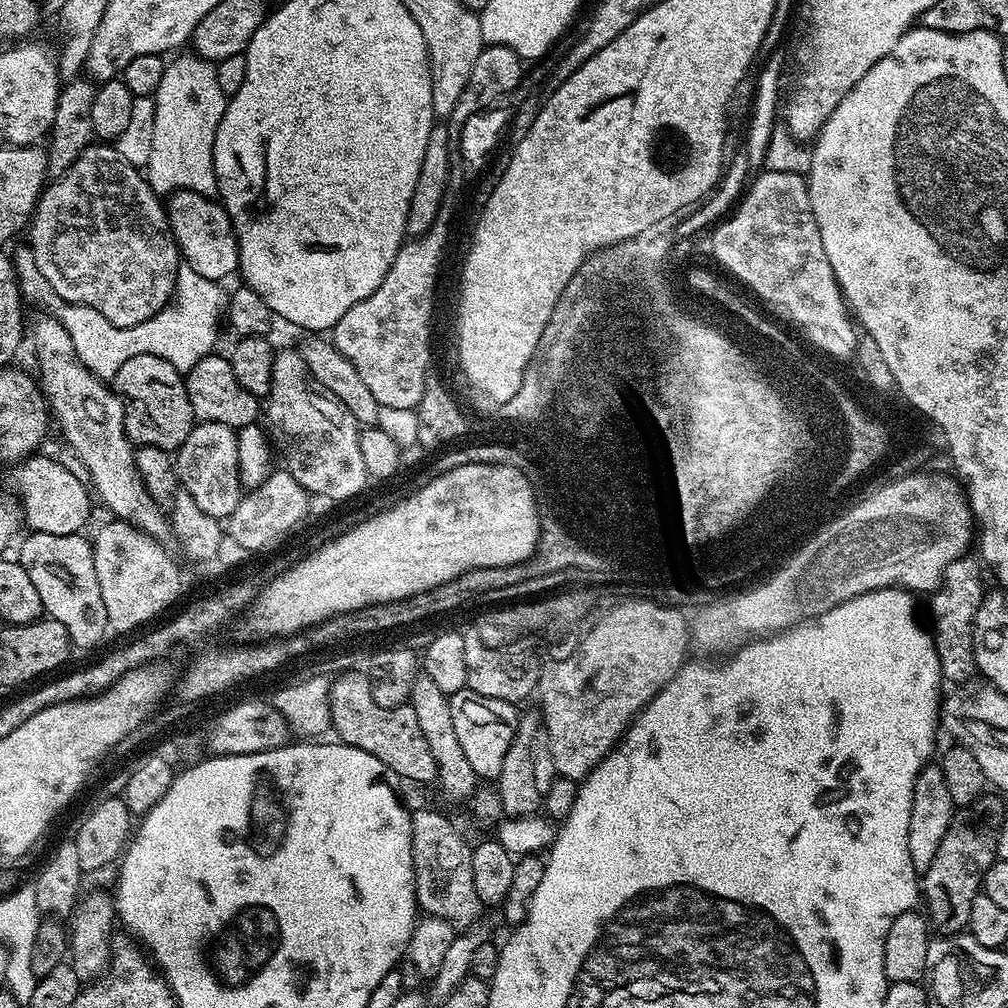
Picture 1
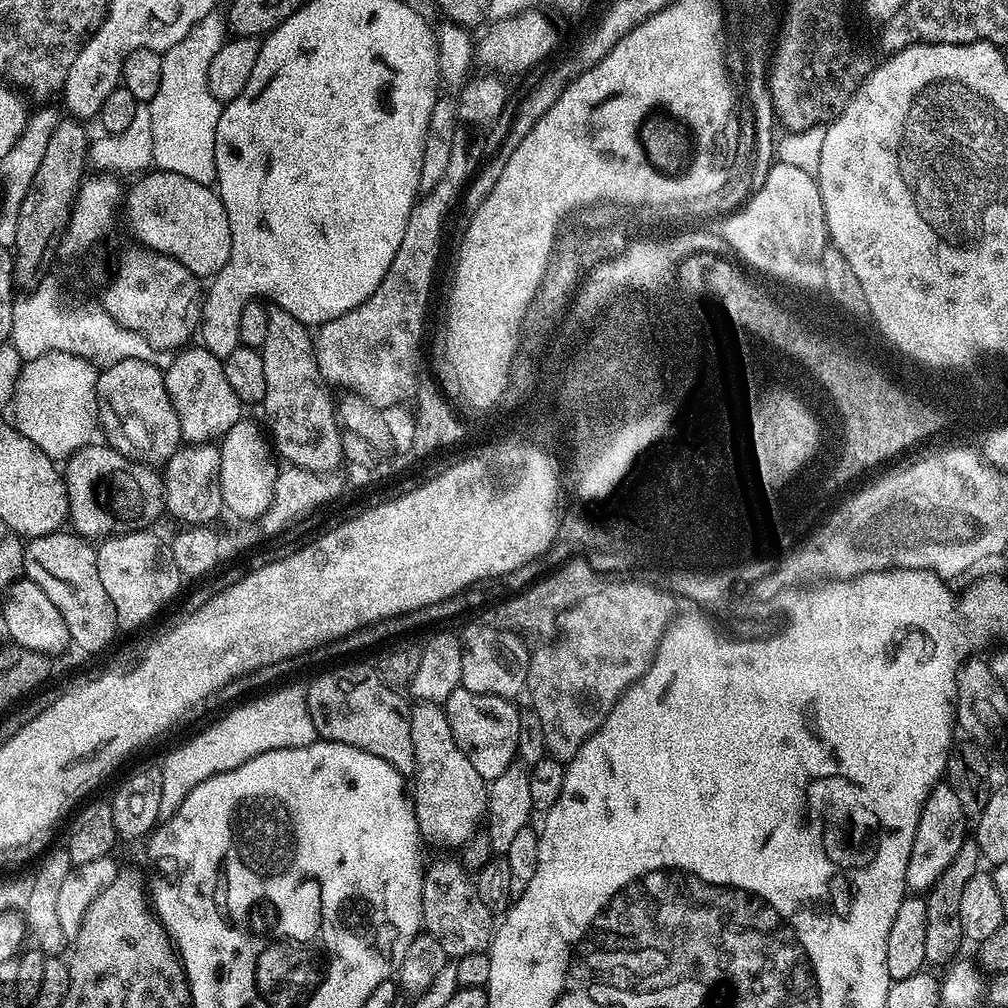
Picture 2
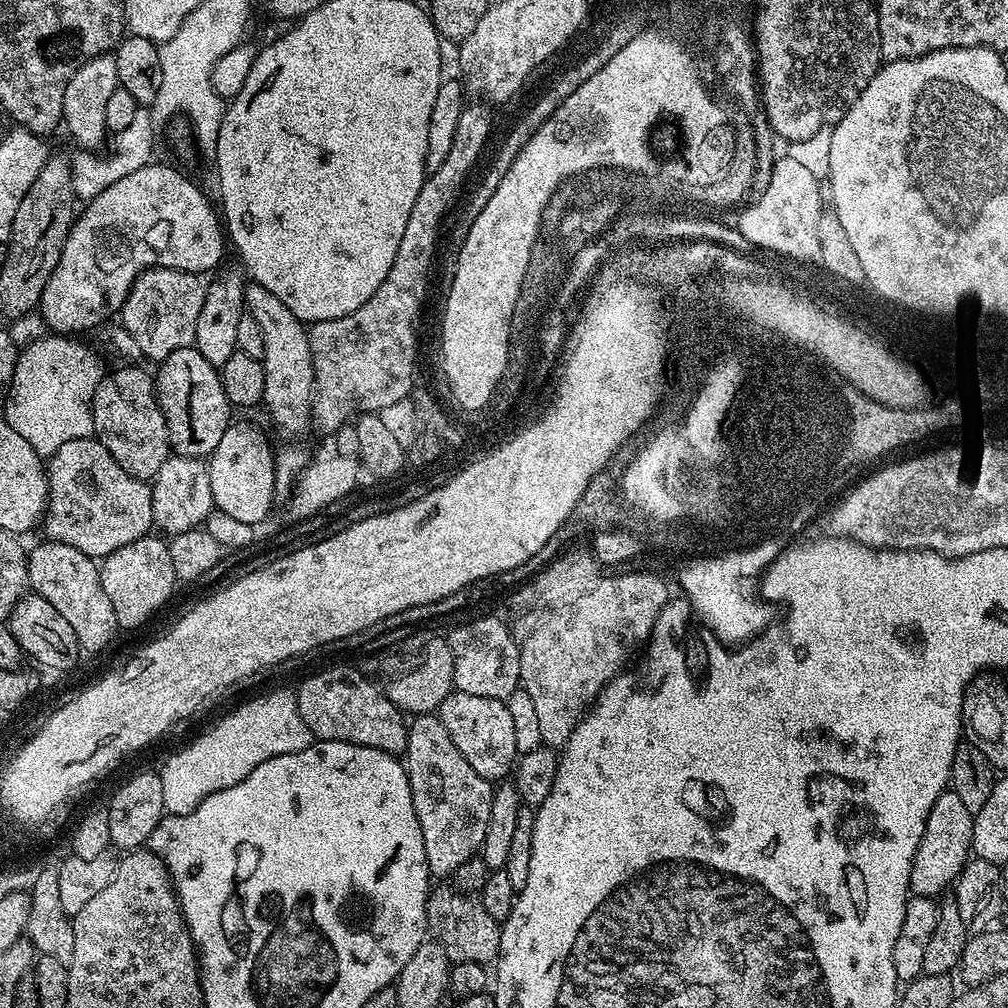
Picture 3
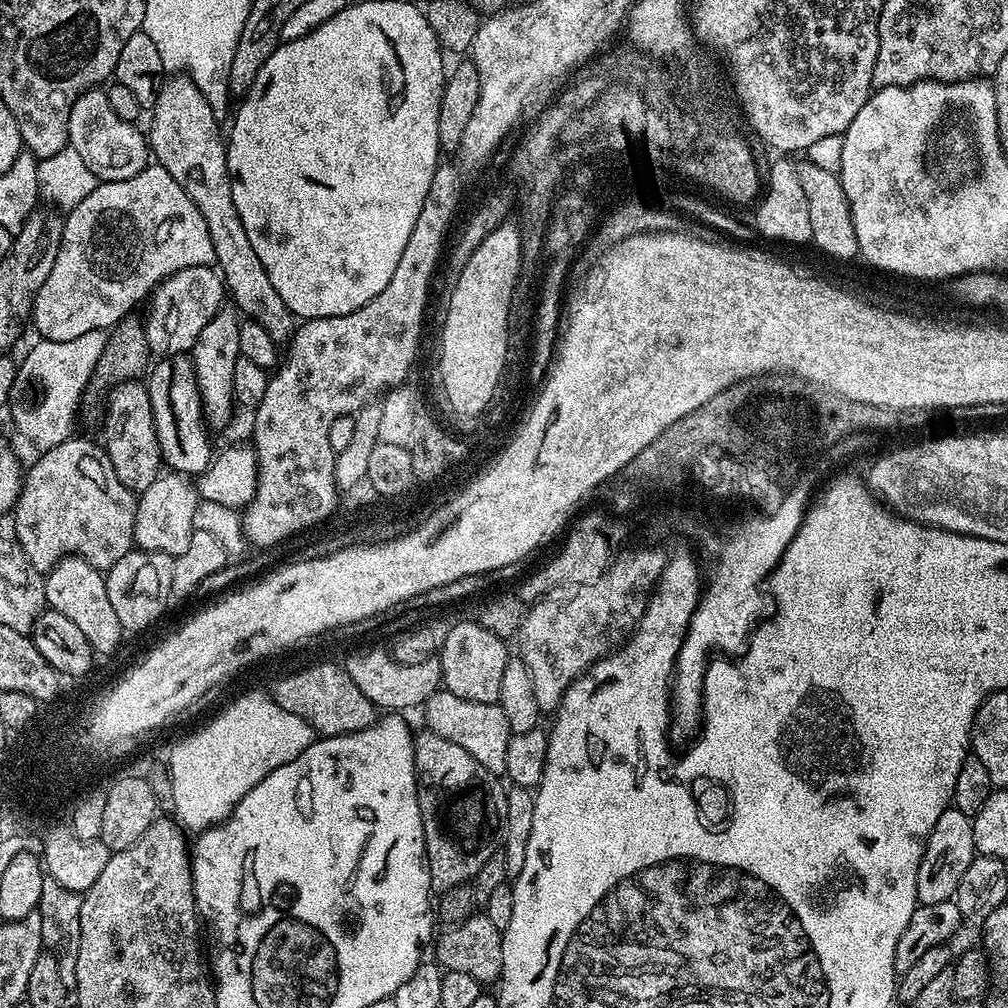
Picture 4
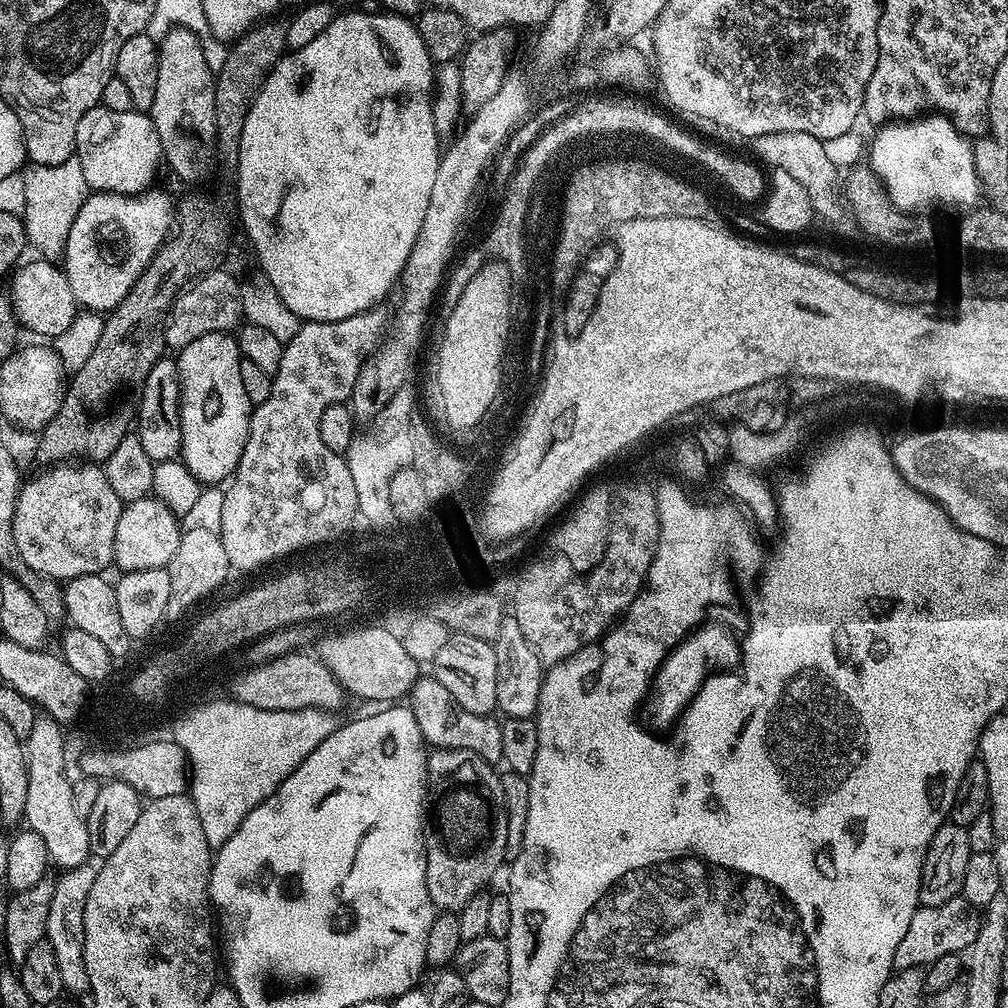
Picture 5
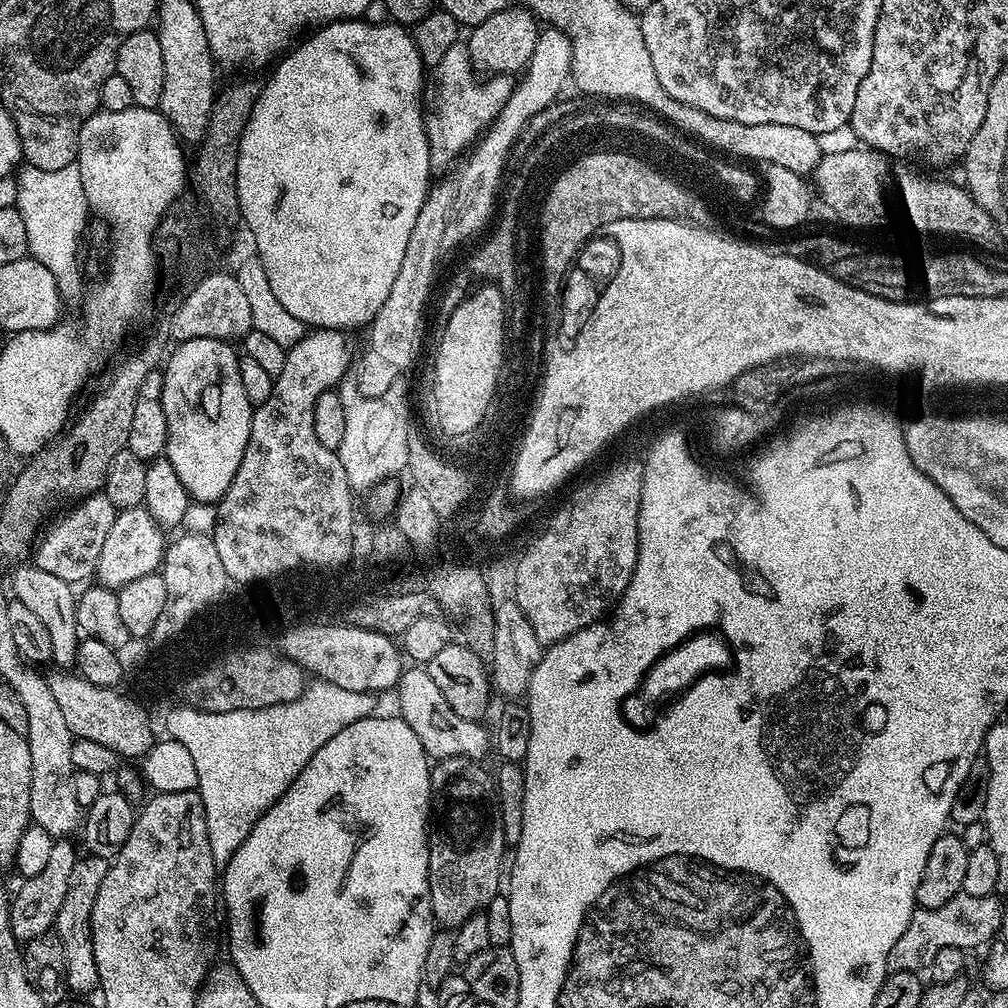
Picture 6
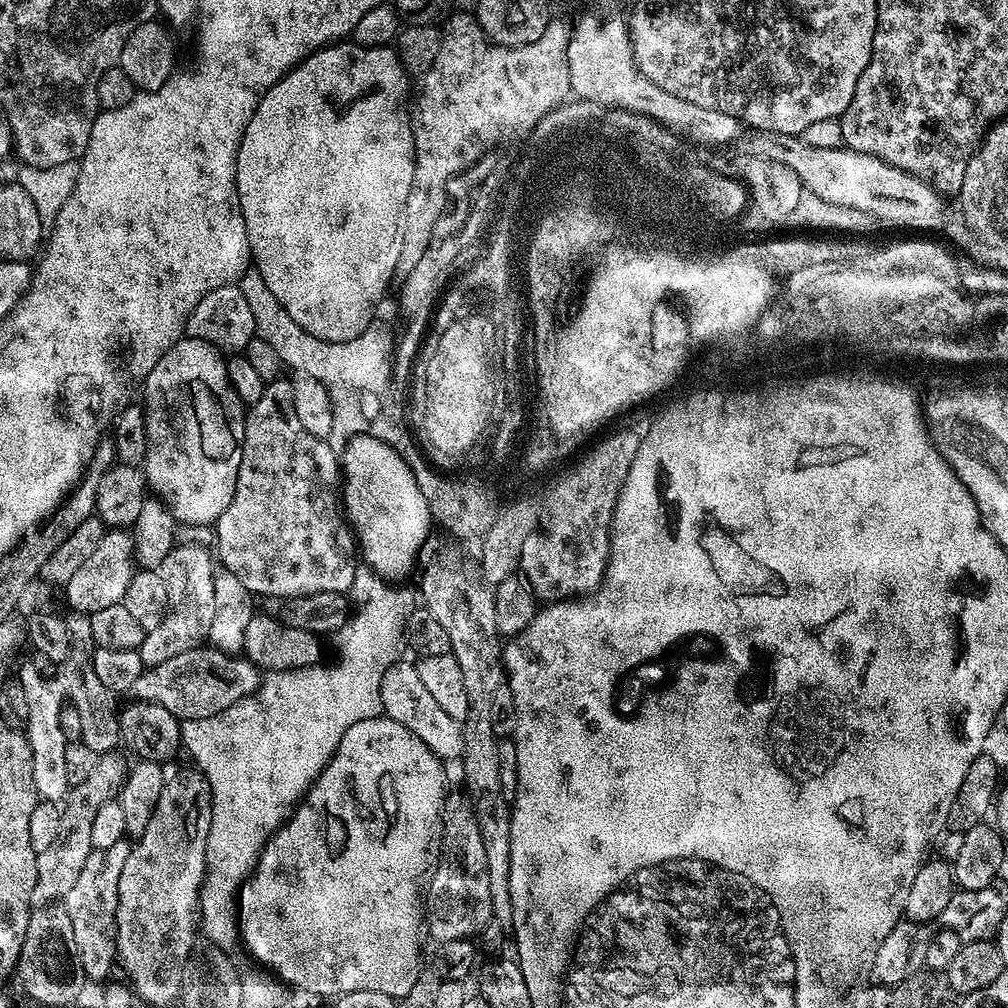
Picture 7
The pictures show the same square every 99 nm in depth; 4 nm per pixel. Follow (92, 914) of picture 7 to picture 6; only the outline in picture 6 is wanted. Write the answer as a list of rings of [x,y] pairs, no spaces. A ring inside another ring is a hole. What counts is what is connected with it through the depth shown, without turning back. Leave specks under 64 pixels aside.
[[[88,854],[85,857],[85,860],[84,857],[77,859],[74,872],[70,874],[66,898],[54,925],[55,935],[64,943],[64,961],[68,967],[65,976],[67,991],[80,998],[91,997],[91,992],[95,993],[100,987],[98,966],[92,953],[92,907],[94,898],[98,898],[98,886],[102,886],[102,878],[106,878],[110,867],[109,861],[98,856]]]

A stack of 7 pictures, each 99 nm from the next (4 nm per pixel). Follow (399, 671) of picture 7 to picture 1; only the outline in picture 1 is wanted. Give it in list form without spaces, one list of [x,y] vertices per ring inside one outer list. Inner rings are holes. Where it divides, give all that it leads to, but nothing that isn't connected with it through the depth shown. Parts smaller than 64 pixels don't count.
[[[467,687],[458,690],[450,698],[450,714],[458,743],[462,745],[462,751],[476,777],[484,782],[495,781],[502,770],[506,750],[510,750],[510,742],[514,742],[514,734],[520,721],[517,705],[498,698],[486,698],[486,694],[478,694]]]

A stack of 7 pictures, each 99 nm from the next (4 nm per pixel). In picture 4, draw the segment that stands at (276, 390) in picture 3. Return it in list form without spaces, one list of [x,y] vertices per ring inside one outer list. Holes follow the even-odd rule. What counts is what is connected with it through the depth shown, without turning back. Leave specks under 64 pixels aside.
[[[173,75],[161,84],[150,115],[152,129],[147,129],[146,139],[151,155],[155,163],[162,165],[170,178],[190,194],[190,202],[198,206],[198,214],[202,214],[202,222],[206,222],[206,230],[210,230],[210,242],[214,242],[216,255],[215,267],[224,281],[231,303],[233,300],[247,319],[263,326],[277,345],[291,341],[294,331],[292,311],[286,302],[282,302],[278,290],[274,290],[274,282],[270,282],[270,274],[266,274],[266,266],[258,262],[258,254],[254,254],[254,246],[250,246],[250,237],[242,226],[238,206],[234,206],[226,140],[222,132],[220,136],[220,128],[216,125],[219,124],[218,118],[202,90],[194,86],[189,76]]]

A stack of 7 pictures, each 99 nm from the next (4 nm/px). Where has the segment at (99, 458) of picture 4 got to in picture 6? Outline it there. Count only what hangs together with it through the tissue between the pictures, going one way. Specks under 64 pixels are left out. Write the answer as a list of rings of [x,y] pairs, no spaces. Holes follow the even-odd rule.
[[[103,494],[86,496],[69,508],[72,509],[65,516],[58,517],[56,521],[53,519],[43,529],[34,548],[34,564],[35,567],[46,570],[46,574],[62,578],[62,582],[80,586],[95,577],[96,567],[102,558],[102,546],[110,534],[110,526],[114,526],[118,510],[112,505],[110,498]]]

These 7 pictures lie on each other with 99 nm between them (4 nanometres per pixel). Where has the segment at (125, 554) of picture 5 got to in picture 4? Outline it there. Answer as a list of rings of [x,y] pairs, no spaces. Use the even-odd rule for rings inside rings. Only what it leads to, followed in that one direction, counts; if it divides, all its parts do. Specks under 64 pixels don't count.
[[[165,471],[154,482],[150,482],[144,492],[139,493],[132,535],[135,547],[145,552],[161,552],[173,558],[180,556],[186,546],[190,546],[194,512],[200,501],[195,483],[189,482],[179,472]]]

